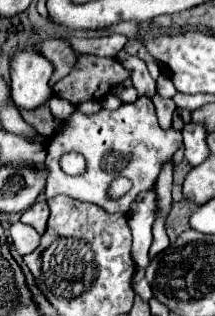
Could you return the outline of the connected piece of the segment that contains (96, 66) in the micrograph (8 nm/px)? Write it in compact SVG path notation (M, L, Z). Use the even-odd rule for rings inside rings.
M78 55L78 63L62 81L52 89L60 99L80 105L92 99L102 99L118 83L130 79L130 71L120 65L118 59L104 59L96 55Z

